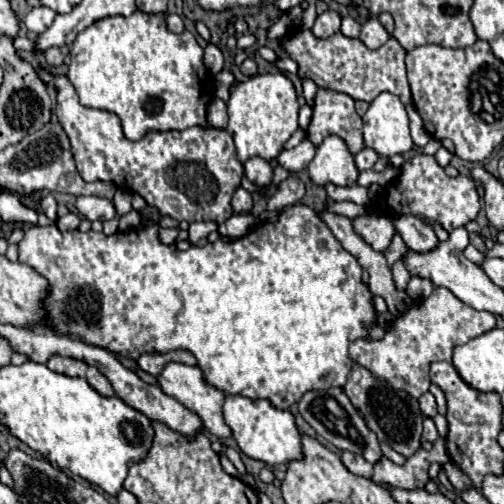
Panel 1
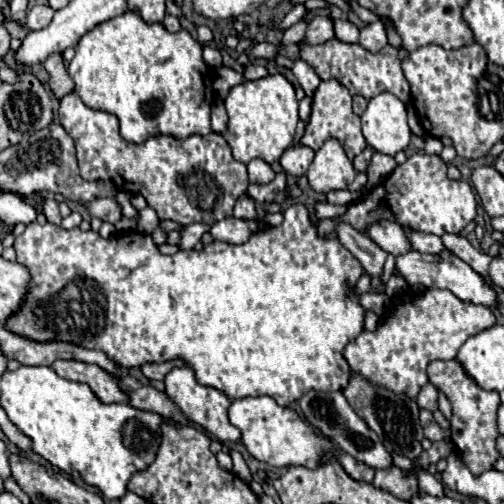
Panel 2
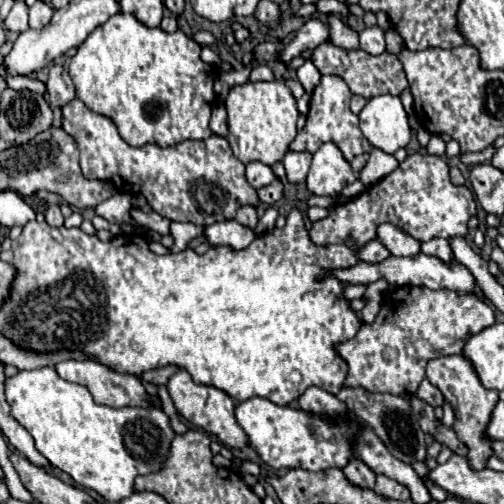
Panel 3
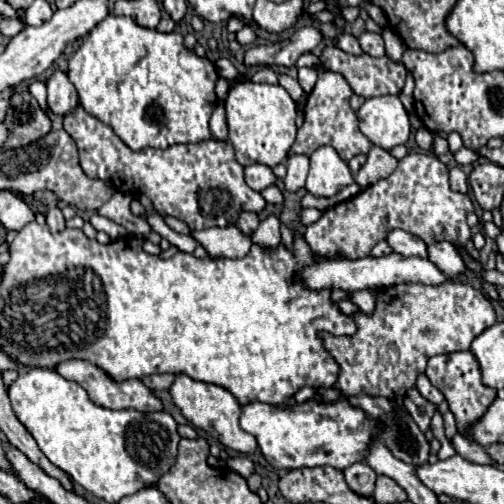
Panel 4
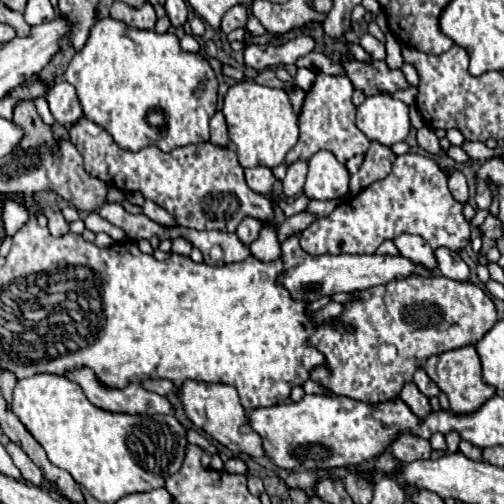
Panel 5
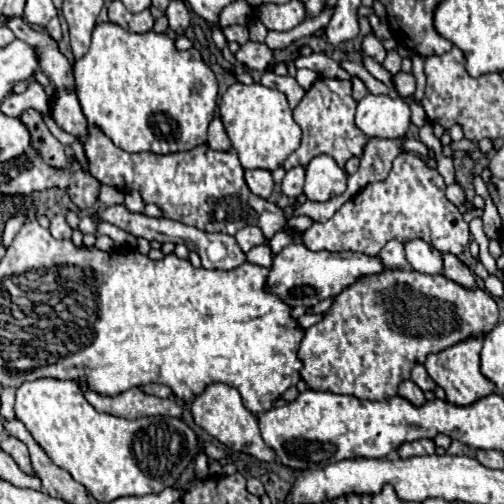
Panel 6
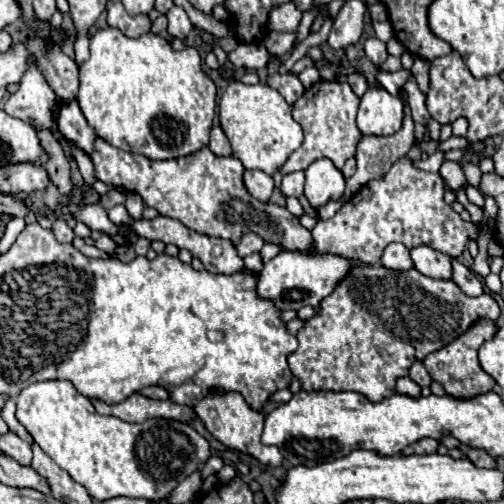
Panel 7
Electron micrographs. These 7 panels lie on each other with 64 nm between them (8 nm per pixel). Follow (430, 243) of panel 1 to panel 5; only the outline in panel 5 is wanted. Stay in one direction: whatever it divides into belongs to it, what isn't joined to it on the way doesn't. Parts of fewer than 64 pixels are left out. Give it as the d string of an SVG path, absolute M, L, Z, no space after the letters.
M440 246L434 250L434 256L436 256L436 264L438 264L438 270L442 276L452 278L452 280L464 280L464 282L468 280L470 270L468 270L466 262L456 252Z

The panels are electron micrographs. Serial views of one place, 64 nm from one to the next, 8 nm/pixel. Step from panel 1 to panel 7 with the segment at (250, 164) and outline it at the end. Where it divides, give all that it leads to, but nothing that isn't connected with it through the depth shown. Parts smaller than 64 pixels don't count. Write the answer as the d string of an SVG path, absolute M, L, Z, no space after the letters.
M246 170L244 172L244 184L246 184L248 192L262 202L268 202L268 198L272 196L272 190L274 190L272 176L262 172L262 170Z

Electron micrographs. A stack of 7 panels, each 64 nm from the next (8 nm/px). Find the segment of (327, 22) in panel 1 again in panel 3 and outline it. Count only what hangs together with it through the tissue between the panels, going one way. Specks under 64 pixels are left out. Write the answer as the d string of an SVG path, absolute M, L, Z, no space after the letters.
M310 18L296 34L296 38L286 46L286 50L282 52L282 56L278 58L280 62L288 62L292 58L299 56L304 50L314 50L321 43L326 42L330 38L330 32L326 28L326 24L318 18Z

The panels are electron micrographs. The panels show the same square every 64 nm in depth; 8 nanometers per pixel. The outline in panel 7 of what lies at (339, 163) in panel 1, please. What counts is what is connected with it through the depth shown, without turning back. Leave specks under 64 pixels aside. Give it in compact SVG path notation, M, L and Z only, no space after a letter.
M320 158L306 168L304 196L308 198L312 208L318 208L328 200L338 200L344 194L344 188L346 188L346 178L332 164L332 160Z

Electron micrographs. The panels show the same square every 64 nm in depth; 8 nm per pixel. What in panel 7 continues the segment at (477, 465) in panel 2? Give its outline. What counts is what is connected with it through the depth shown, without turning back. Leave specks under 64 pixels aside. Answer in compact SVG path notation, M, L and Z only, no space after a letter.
M484 320L484 324L476 324L476 328L470 328L468 332L464 332L464 336L458 336L452 344L448 344L424 358L424 366L426 366L428 374L432 376L434 382L444 386L448 396L468 400L468 398L486 394L494 388L496 382L480 368L480 362L478 362L478 348L486 340L490 340L494 336L494 332L496 332L496 326L488 324L488 320Z

